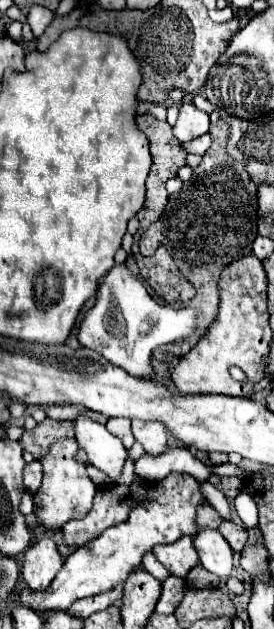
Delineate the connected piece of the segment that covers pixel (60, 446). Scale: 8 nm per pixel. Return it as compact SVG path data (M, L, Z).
M58 440L40 460L44 468L44 478L38 492L34 492L34 514L40 520L40 526L46 530L60 530L66 522L74 518L84 518L92 508L92 498L98 488L88 478L86 466L74 460L76 450L76 440Z

